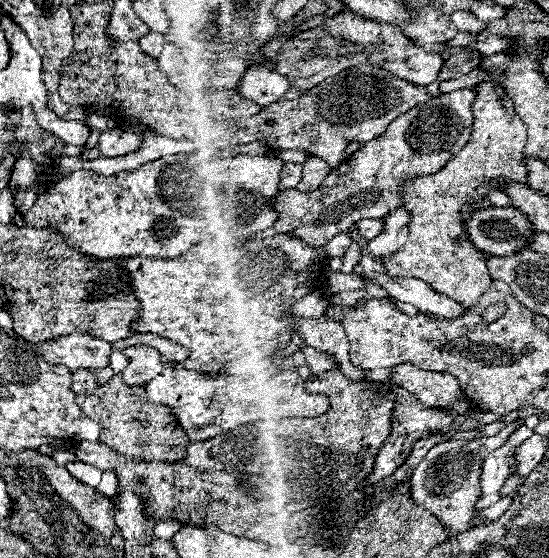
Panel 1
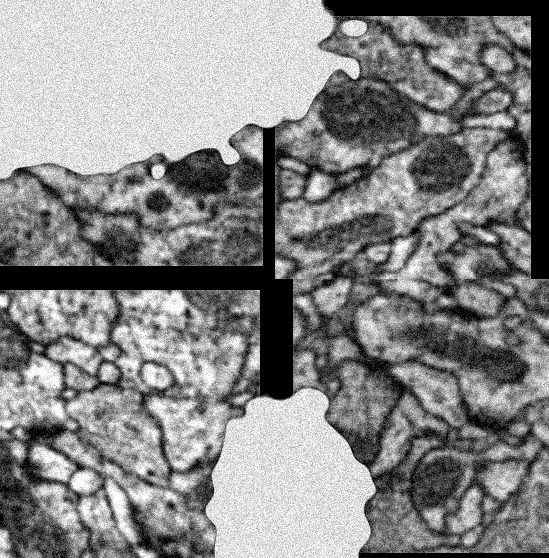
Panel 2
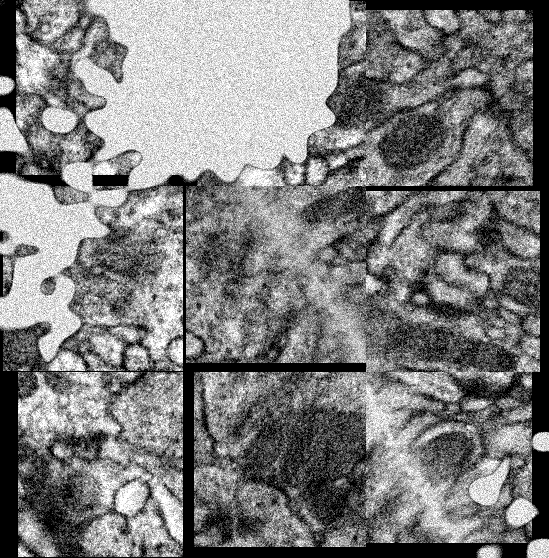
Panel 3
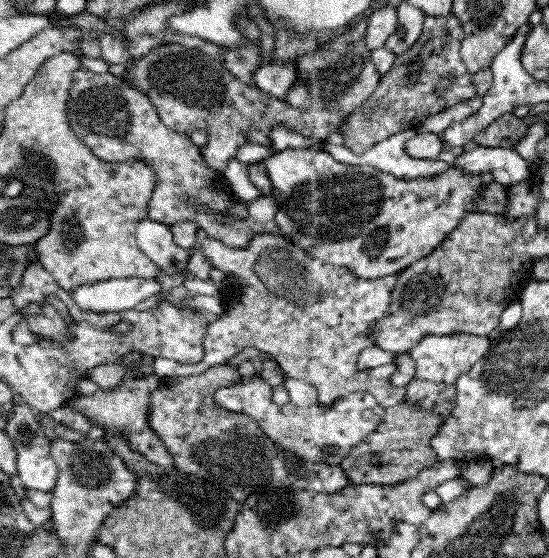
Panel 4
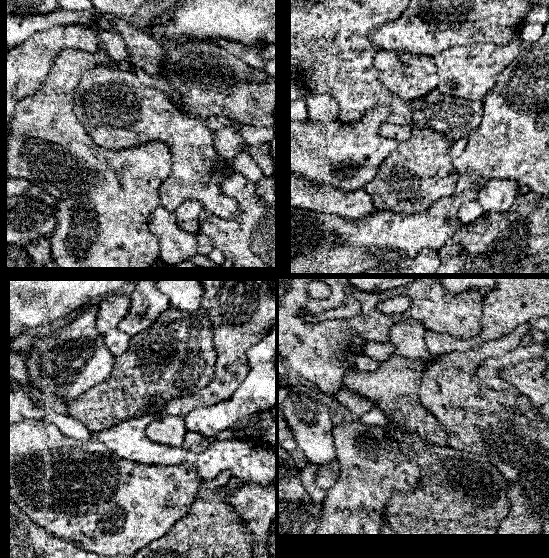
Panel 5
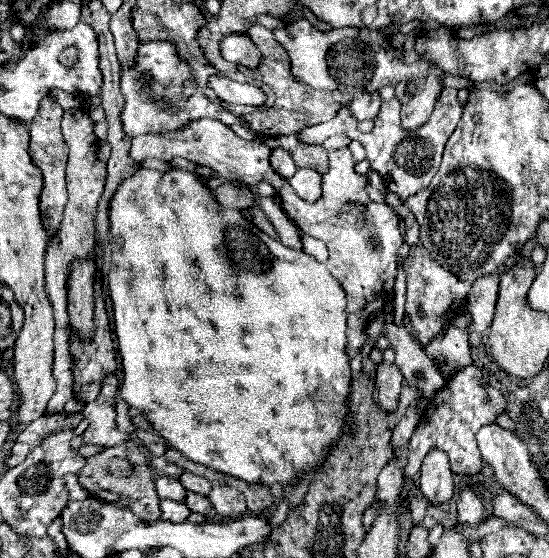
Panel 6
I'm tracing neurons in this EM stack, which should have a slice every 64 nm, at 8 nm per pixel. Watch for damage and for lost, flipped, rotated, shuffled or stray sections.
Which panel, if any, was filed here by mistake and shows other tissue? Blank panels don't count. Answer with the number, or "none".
6

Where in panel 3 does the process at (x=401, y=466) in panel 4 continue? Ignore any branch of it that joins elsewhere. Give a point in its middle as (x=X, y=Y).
(x=167, y=412)

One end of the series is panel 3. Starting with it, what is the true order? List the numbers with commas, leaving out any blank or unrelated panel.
3, 2, 1, 4, 5

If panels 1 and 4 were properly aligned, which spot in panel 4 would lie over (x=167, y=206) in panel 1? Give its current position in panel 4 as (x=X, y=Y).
(x=373, y=217)

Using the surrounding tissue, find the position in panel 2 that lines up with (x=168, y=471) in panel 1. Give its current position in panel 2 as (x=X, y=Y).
(x=147, y=497)

